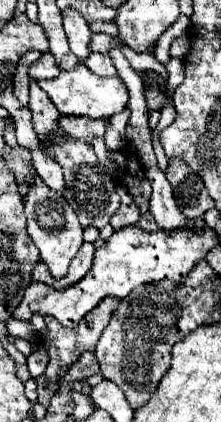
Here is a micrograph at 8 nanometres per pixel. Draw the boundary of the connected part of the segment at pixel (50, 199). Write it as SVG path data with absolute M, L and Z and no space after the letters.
M36 176L32 182L32 188L26 196L26 218L28 218L28 234L34 240L36 248L40 250L40 258L46 262L46 266L50 268L54 278L62 278L68 272L70 260L84 244L84 240L82 240L84 228L78 222L78 216L74 214L70 204L60 194L54 194L42 182L42 178Z

